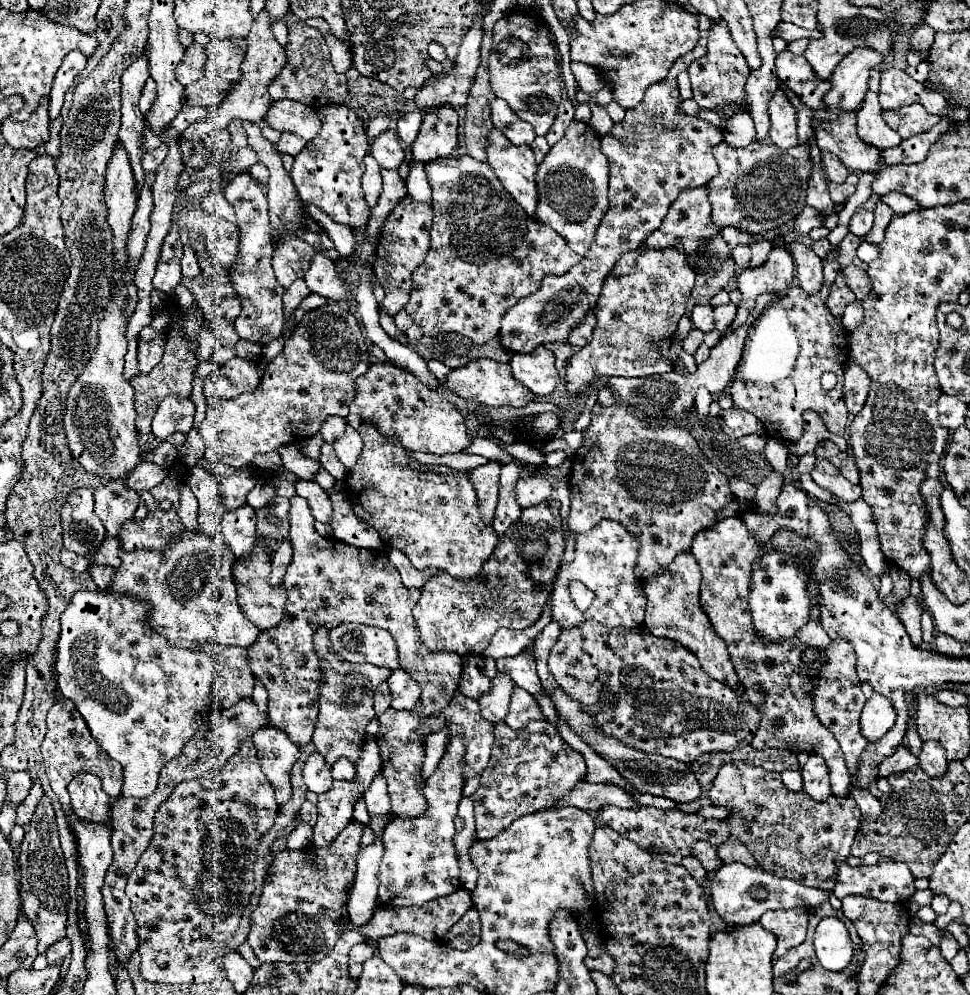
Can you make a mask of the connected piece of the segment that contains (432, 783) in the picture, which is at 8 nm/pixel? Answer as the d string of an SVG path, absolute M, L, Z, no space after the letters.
M457 735L451 739L451 749L441 759L437 771L425 781L423 792L427 800L427 811L417 819L393 819L385 827L382 836L385 852L379 870L379 901L384 906L420 907L425 902L459 889L459 863L457 863L457 851L453 845L453 833L455 833L453 819L457 817L458 805L465 785L463 773L461 773L461 767L463 767L461 761L463 761L463 739Z

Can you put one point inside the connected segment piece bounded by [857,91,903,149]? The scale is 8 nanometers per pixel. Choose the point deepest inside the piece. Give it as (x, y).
(871, 128)

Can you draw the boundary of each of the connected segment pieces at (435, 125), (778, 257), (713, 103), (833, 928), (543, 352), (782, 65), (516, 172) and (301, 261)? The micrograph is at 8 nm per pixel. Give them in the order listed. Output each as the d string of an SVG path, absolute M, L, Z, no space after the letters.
M445 105L437 111L425 111L421 131L411 145L411 155L415 161L429 163L439 157L449 157L459 143L457 125L459 115L453 107Z
M777 237L767 261L761 267L745 269L737 277L737 289L741 291L743 299L739 303L739 311L731 329L737 329L747 321L747 317L755 309L755 299L761 293L771 293L771 291L781 293L791 285L791 279L793 279L793 259L789 249L785 247L783 237Z
M717 19L709 31L709 47L707 47L707 55L693 61L689 65L689 77L691 77L691 87L693 87L693 99L697 101L699 107L703 109L715 109L717 105L729 103L729 105L739 105L735 109L741 111L745 109L745 81L749 77L751 69L747 65L747 61L743 59L743 55L739 53L735 41L731 39L731 33L727 29L727 23L723 19Z
M825 917L815 929L817 959L825 969L841 971L851 961L853 949L845 925L835 917Z
M539 345L535 351L527 355L515 353L509 365L511 365L511 375L519 383L523 383L533 395L539 395L539 397L549 395L559 383L555 357L543 345Z
M783 51L777 55L777 77L807 105L807 107L823 107L823 97L827 89L831 89L829 81L819 81L809 67L803 55L793 55L791 51Z
M499 129L489 131L487 143L485 143L485 153L487 153L487 165L495 171L503 187L513 195L513 199L531 215L535 217L535 205L537 205L537 189L535 189L535 173L537 173L537 163L535 155L529 145L513 145Z
M285 233L275 243L273 253L273 269L281 287L289 287L295 279L305 277L307 267L315 255L313 247L307 245L299 235Z

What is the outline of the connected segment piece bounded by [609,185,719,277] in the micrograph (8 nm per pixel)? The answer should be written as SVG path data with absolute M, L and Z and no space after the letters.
M697 187L697 189L687 189L683 193L679 193L679 197L675 199L675 203L671 203L661 227L657 231L653 231L651 235L647 235L647 239L643 241L643 245L635 251L627 251L621 255L619 263L615 263L615 267L611 269L611 277L621 277L621 275L629 275L635 269L635 261L637 257L645 251L645 249L667 249L667 247L675 247L677 239L681 241L681 249L687 255L687 261L691 263L693 271L701 271L699 267L699 255L705 253L705 245L707 239L711 239L711 235L717 235L719 229L711 223L711 207L709 207L709 199L707 199L707 187Z

